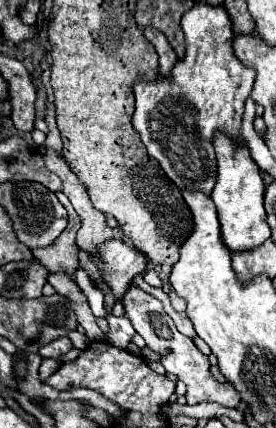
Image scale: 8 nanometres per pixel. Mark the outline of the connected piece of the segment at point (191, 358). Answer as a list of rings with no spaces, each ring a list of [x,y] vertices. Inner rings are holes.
[[[132,286],[126,292],[122,304],[124,304],[126,316],[130,318],[134,330],[144,338],[146,346],[160,356],[160,364],[166,368],[166,372],[174,374],[178,380],[182,380],[186,384],[186,388],[188,388],[188,392],[186,392],[188,404],[218,402],[218,404],[228,406],[228,408],[236,408],[238,406],[240,398],[238,398],[238,392],[234,390],[234,386],[230,386],[228,382],[222,384],[222,382],[218,382],[210,374],[210,360],[208,360],[208,356],[204,356],[188,336],[184,336],[184,334],[180,334],[176,330],[172,318],[166,312],[162,312],[162,302],[160,300],[156,300],[150,294],[146,294],[138,286]]]

